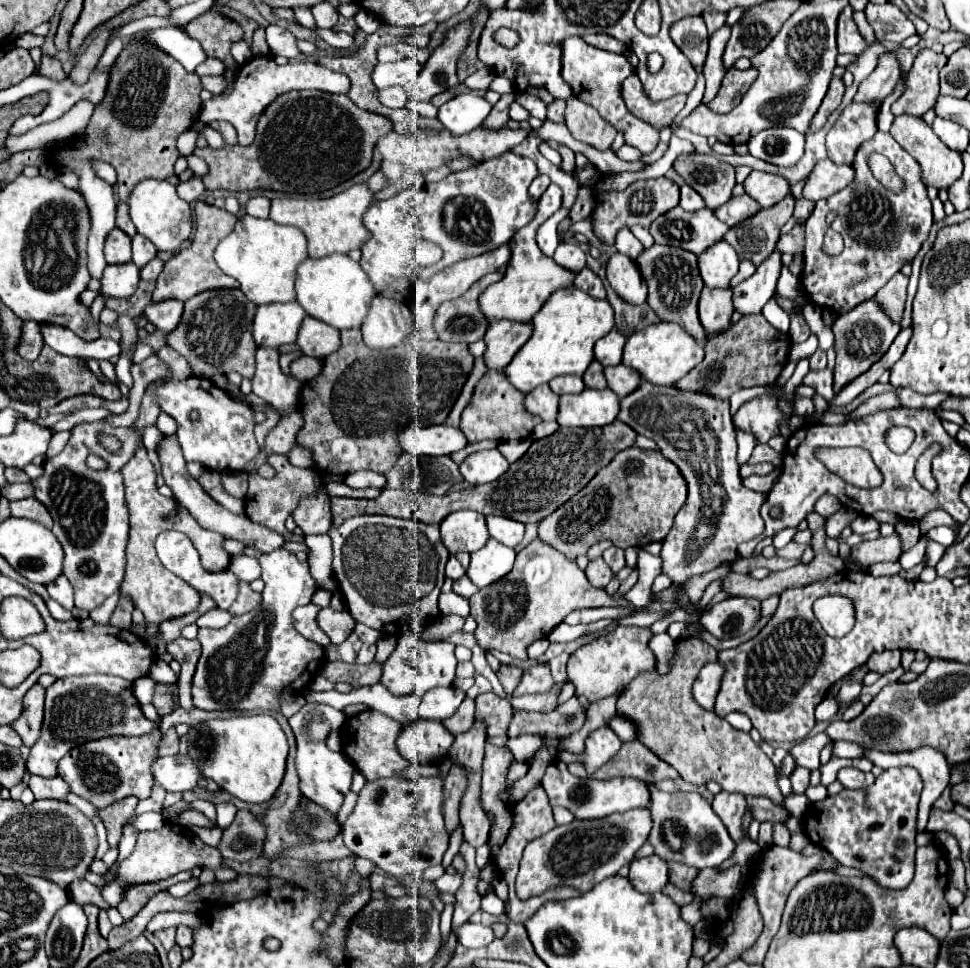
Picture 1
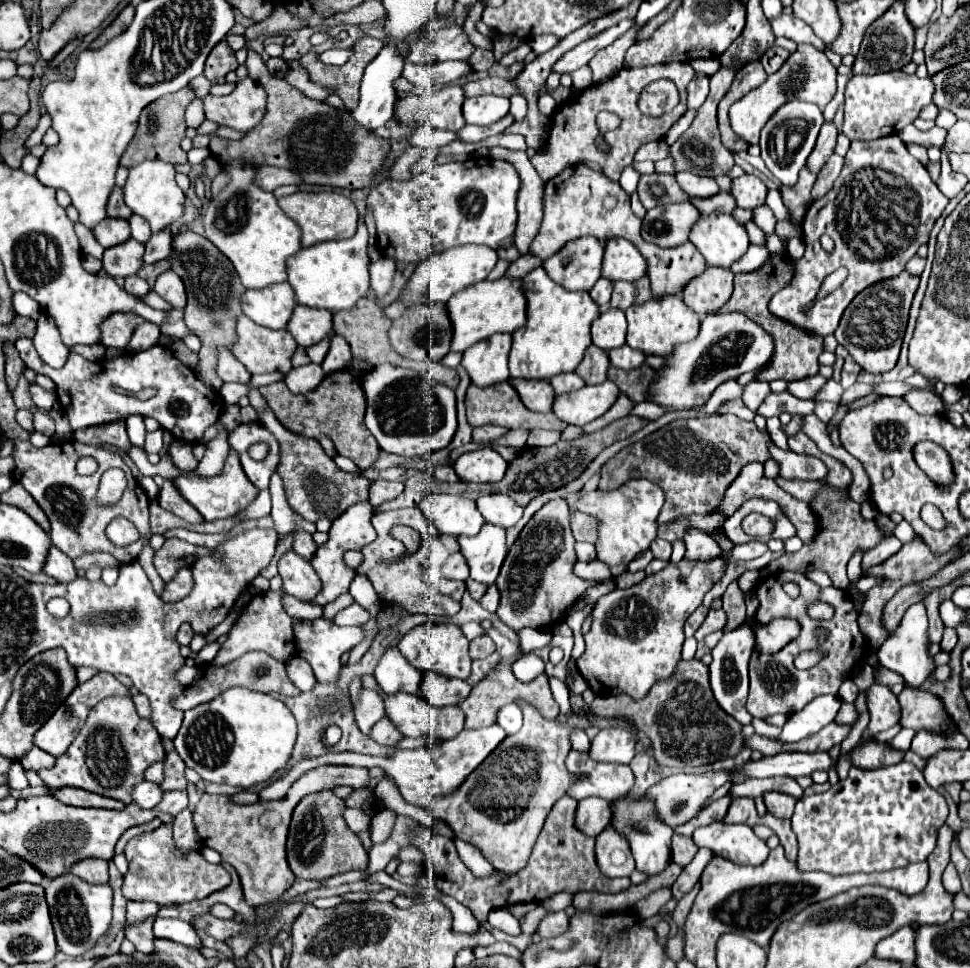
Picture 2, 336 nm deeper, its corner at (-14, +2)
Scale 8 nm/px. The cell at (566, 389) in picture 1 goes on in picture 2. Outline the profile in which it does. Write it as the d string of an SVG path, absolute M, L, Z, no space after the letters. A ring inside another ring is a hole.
M570 372L570 374L558 374L558 376L550 378L550 384L556 394L564 394L564 392L572 392L572 390L582 388L584 380L576 372Z

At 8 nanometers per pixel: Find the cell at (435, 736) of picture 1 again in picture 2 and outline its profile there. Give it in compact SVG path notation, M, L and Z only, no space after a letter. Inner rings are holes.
M394 692L384 700L386 716L392 724L410 738L424 736L436 730L436 710L422 700L422 696L412 696L408 692Z

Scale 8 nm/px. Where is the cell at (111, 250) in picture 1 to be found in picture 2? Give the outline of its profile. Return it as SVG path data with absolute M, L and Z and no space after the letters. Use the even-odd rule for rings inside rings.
M104 218L96 228L94 236L100 242L102 248L110 248L114 244L122 244L130 238L130 226L128 220L122 218Z

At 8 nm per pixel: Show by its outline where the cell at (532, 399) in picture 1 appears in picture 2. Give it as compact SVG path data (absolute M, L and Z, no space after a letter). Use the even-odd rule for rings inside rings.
M510 378L510 384L518 392L522 404L532 412L552 412L554 390L548 380L522 380Z

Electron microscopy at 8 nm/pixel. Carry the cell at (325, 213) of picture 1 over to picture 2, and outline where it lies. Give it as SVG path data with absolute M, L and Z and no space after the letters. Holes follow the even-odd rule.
M296 192L278 200L280 208L302 228L302 246L312 246L324 240L342 240L356 234L358 212L350 198L336 192Z

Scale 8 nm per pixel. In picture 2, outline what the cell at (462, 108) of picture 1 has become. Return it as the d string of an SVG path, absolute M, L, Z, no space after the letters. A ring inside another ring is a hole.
M476 96L466 98L464 102L464 118L466 124L490 126L502 120L510 110L510 100L504 96Z

